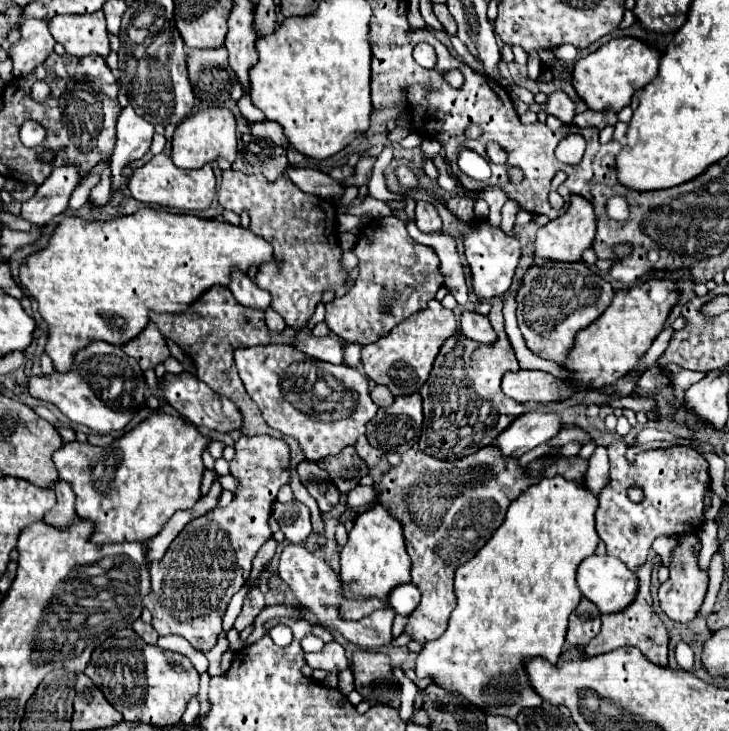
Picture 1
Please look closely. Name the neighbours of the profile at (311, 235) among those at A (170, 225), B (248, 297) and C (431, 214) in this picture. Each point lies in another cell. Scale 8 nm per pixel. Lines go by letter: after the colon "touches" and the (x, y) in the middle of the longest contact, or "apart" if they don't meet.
A: touches (264, 240)
B: touches (266, 290)
C: apart

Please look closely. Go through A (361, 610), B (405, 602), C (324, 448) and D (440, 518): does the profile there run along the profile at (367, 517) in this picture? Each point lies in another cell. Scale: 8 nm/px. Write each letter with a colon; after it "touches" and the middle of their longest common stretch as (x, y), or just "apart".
A: touches (367, 598)
B: touches (395, 587)
C: apart
D: touches (403, 535)

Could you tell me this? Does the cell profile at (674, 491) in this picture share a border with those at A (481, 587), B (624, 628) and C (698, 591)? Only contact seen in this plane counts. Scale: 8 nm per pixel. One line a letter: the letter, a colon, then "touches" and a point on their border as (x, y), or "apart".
A: touches (595, 518)
B: touches (641, 564)
C: touches (687, 534)

